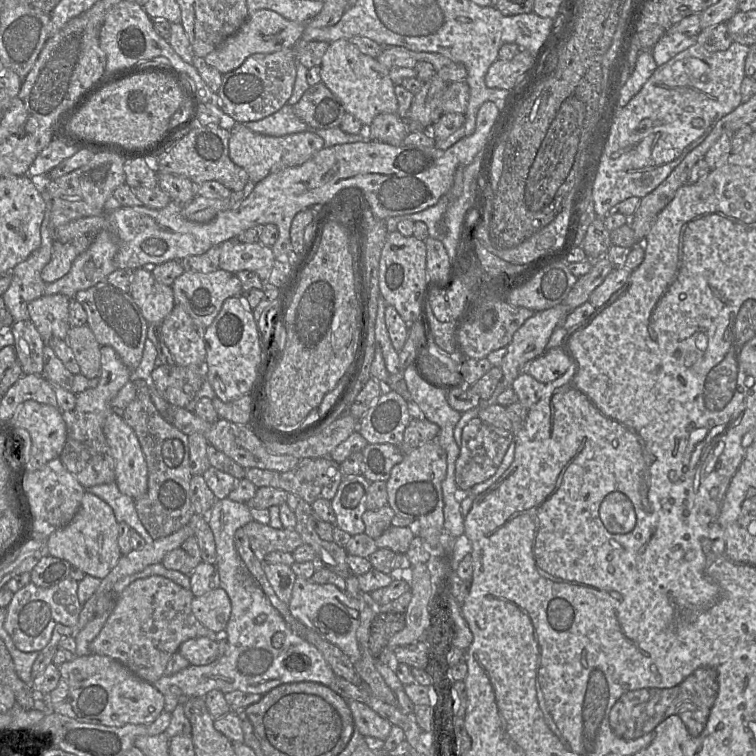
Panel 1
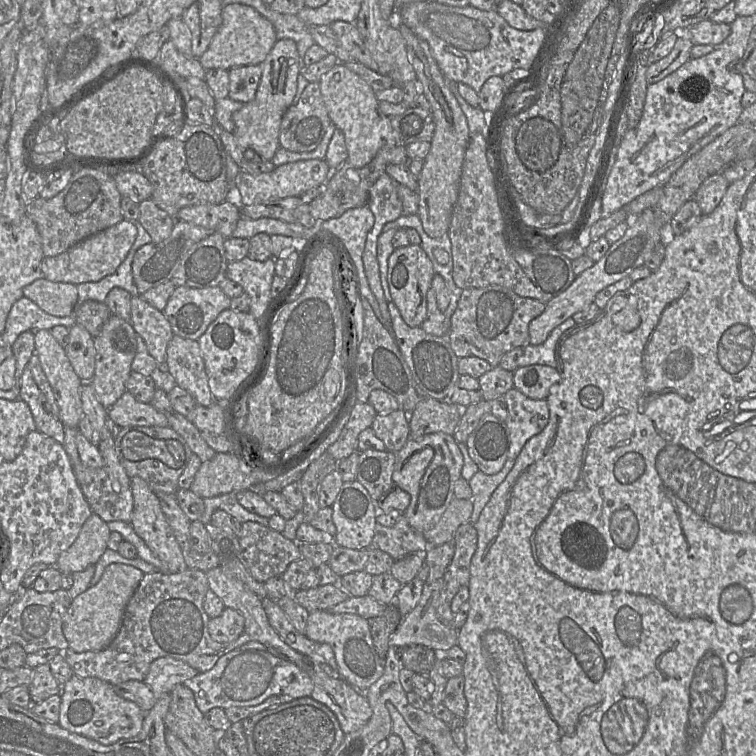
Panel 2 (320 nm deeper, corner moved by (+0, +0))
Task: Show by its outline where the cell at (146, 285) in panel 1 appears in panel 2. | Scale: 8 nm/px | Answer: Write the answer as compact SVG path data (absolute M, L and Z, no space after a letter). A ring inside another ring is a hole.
M140 295L133 296L130 323L144 340L149 354L158 364L165 364L166 349L174 334L164 313L147 303Z

